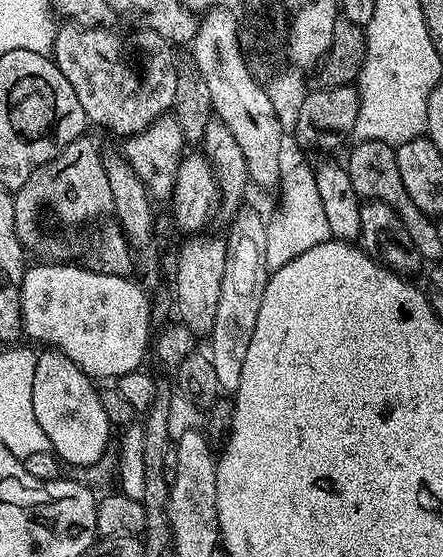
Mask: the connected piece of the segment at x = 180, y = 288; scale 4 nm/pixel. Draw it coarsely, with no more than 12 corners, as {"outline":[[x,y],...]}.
{"outline":[[195,233],[175,263],[178,322],[217,318],[226,238]]}

